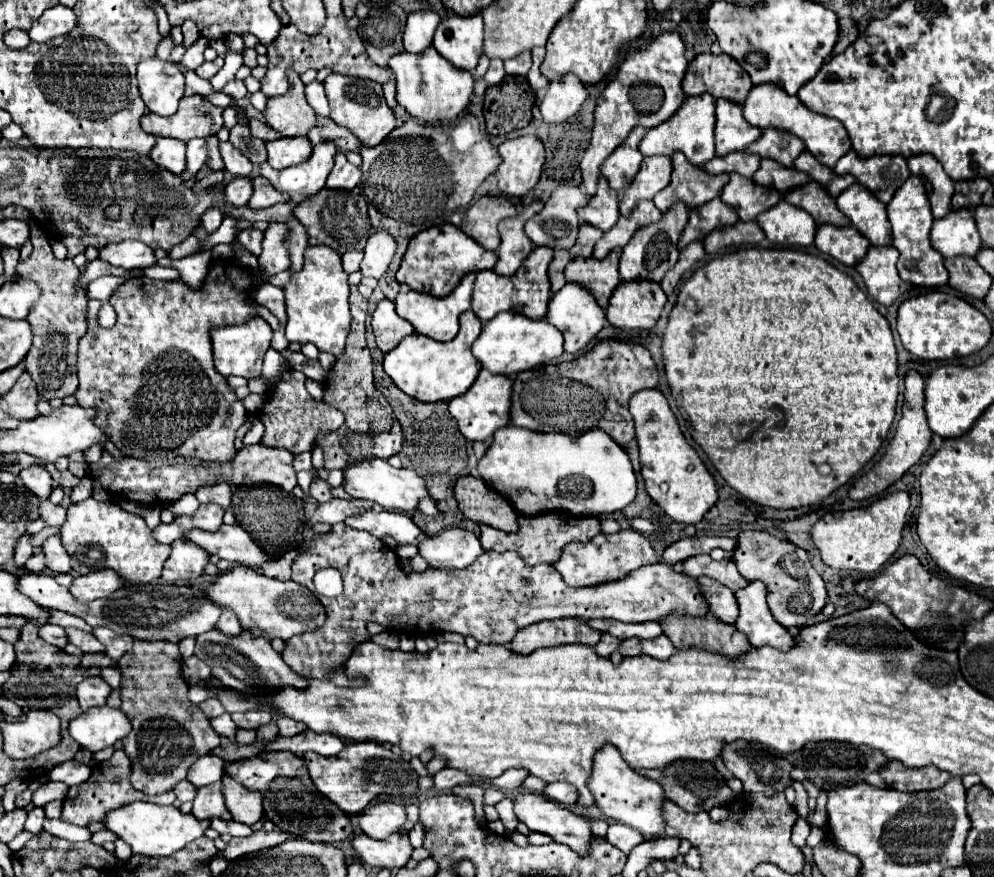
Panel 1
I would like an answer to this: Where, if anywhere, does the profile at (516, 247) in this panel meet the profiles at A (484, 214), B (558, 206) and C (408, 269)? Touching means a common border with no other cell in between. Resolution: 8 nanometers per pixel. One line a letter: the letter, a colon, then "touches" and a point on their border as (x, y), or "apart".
A: touches (498, 230)
B: touches (527, 221)
C: touches (496, 260)

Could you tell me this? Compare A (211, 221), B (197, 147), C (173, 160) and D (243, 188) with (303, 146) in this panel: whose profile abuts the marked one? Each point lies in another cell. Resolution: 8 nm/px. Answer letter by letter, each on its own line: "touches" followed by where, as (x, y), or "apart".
A: apart
B: apart
C: apart
D: apart

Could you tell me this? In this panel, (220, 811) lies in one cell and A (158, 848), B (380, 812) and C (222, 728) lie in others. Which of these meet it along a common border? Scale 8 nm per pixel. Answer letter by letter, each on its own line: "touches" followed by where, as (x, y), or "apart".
A: touches (198, 818)
B: apart
C: apart

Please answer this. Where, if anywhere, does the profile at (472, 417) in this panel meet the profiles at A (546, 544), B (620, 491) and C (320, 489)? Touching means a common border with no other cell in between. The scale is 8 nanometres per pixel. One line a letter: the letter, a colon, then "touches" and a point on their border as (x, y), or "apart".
A: apart
B: touches (498, 429)
C: apart

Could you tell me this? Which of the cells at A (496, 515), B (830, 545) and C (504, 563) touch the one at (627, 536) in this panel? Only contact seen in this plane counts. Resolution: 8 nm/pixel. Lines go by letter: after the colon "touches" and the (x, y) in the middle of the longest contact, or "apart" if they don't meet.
A: apart
B: apart
C: touches (602, 582)

